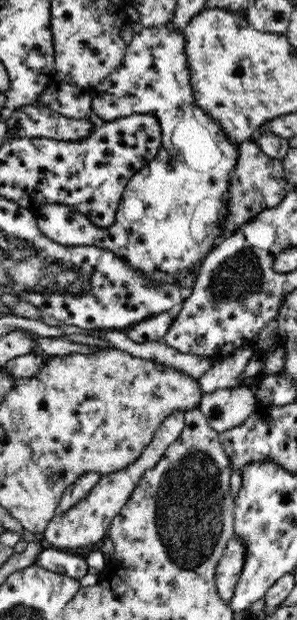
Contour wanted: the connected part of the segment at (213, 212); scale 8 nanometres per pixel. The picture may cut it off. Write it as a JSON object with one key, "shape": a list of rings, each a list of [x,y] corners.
{"shape":[[[167,23],[162,26],[143,28],[141,31],[136,33],[131,39],[131,43],[126,50],[125,58],[121,63],[121,66],[113,71],[104,81],[101,81],[97,86],[90,87],[89,91],[92,98],[92,110],[97,117],[105,122],[111,122],[120,118],[127,118],[134,114],[149,114],[155,116],[159,120],[161,125],[162,132],[162,143],[155,155],[153,161],[149,161],[143,167],[137,171],[135,175],[132,175],[132,178],[129,179],[125,187],[125,193],[121,197],[121,203],[119,203],[119,209],[117,209],[117,215],[115,215],[115,223],[111,227],[99,227],[97,224],[93,223],[91,219],[87,219],[85,214],[79,212],[75,208],[69,205],[60,205],[59,203],[45,203],[43,207],[37,207],[37,223],[41,227],[41,231],[47,235],[48,238],[51,238],[53,242],[59,243],[65,247],[71,246],[91,246],[95,247],[105,247],[105,249],[111,249],[115,255],[121,255],[121,259],[125,259],[127,263],[131,264],[131,268],[135,267],[135,270],[141,269],[145,277],[149,280],[149,284],[156,286],[157,284],[162,284],[163,282],[176,283],[176,277],[179,272],[195,272],[197,273],[198,267],[201,265],[201,262],[204,261],[205,256],[217,245],[220,237],[225,235],[220,231],[220,225],[222,219],[225,219],[226,216],[226,206],[225,201],[227,201],[227,191],[229,191],[229,180],[231,179],[231,174],[233,173],[234,167],[237,165],[238,160],[238,147],[235,143],[233,145],[228,137],[225,136],[225,132],[221,130],[219,124],[213,122],[211,116],[205,114],[202,109],[194,102],[193,99],[193,88],[191,88],[191,70],[187,66],[187,56],[185,56],[185,41],[183,31],[178,31],[179,27],[172,27],[170,23]]]}

